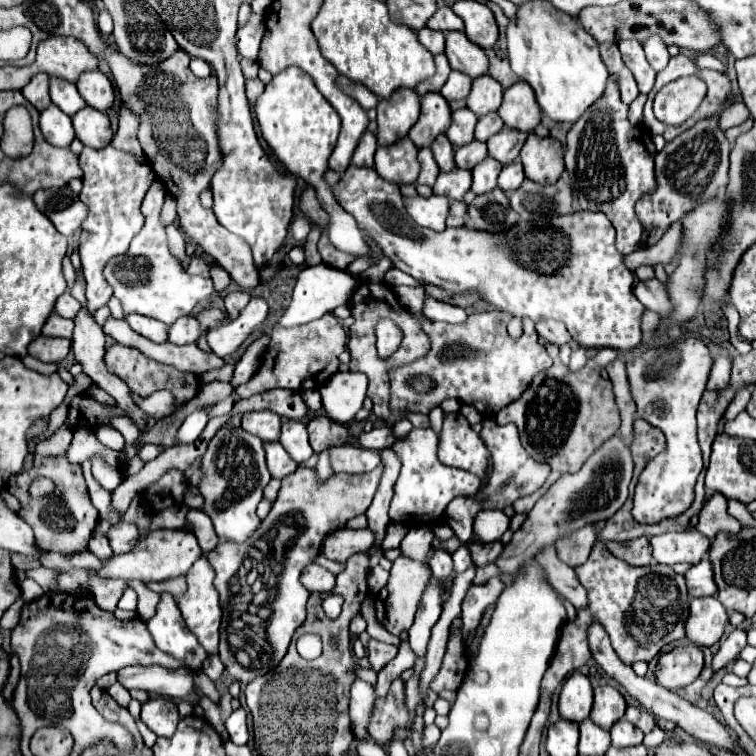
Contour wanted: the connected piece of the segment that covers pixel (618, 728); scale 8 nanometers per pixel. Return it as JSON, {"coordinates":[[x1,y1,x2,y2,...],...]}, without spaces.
{"coordinates":[[620,719,618,723,614,723,610,735,612,735,614,747,634,747,634,745,640,745,644,739,644,733,626,719]]}

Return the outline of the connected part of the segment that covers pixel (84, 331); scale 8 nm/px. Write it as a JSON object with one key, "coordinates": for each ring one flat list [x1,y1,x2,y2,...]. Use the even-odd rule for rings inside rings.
{"coordinates":[[76,275,76,283,74,283,74,287,70,289,70,293,84,305,82,307,82,311,74,317,74,323,76,323,76,327,74,327,74,335,72,335,72,351,74,351,74,359,82,365,82,369,84,369,84,373,86,375,90,375,92,377,92,381,94,383,98,383,98,387,102,387,106,393,110,393,116,401,118,401,118,407,120,409,126,409,128,411,128,415,138,423,138,427,142,429,142,431,146,431,146,429,150,429,152,427,152,417,150,415,146,415,142,409,138,409,134,403,132,403,132,399,130,399,130,389,126,387,126,383,122,381,122,379,118,379,116,375,112,375,112,373,108,373,108,369,106,369,106,365,104,365,104,341,106,341,106,337,104,337,104,331,102,331,102,327,94,321,94,317,92,315,88,315,88,311,86,311,86,297,84,297,84,277,82,275]]}

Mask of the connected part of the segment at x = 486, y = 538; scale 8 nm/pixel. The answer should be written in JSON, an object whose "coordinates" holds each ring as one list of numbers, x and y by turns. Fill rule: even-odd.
{"coordinates":[[483,510,474,519,474,533,482,542,498,541,510,527,510,517,501,510]]}

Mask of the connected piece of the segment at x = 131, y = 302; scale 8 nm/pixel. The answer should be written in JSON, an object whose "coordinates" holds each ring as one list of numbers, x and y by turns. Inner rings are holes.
{"coordinates":[[156,179,154,185,150,185,144,199,146,225,132,239,128,253,116,255,106,263,104,277,114,289,114,297,122,303,124,315,138,313,138,315,158,319,166,325,172,325,176,319,190,315,200,301,208,299,214,293,214,287,212,287,212,279,192,277,186,271,182,271,180,263,170,255,168,243,166,243,166,231,160,223,160,209,162,209,164,197,166,197,166,189]]}

